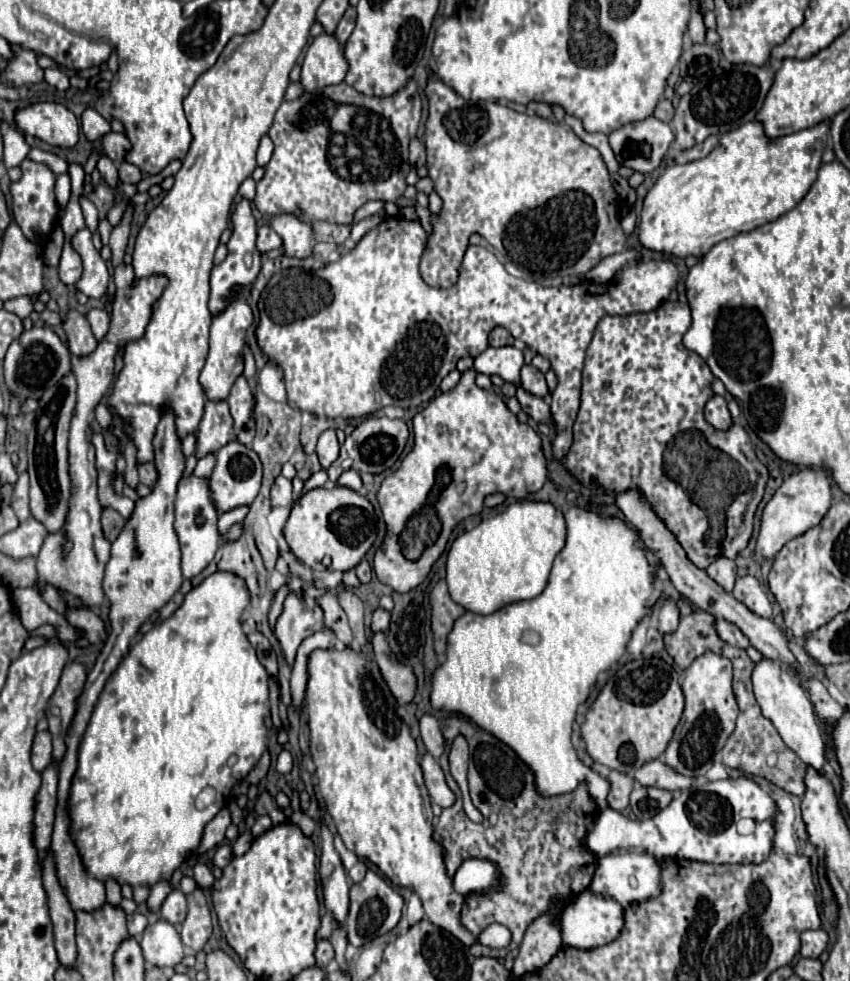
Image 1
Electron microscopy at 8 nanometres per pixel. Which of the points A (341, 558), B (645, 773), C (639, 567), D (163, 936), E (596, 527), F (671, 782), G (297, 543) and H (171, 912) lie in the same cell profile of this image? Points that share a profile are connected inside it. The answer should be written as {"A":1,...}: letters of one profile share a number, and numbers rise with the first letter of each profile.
{"A":1,"B":2,"C":3,"D":4,"E":3,"F":2,"G":1,"H":5}

